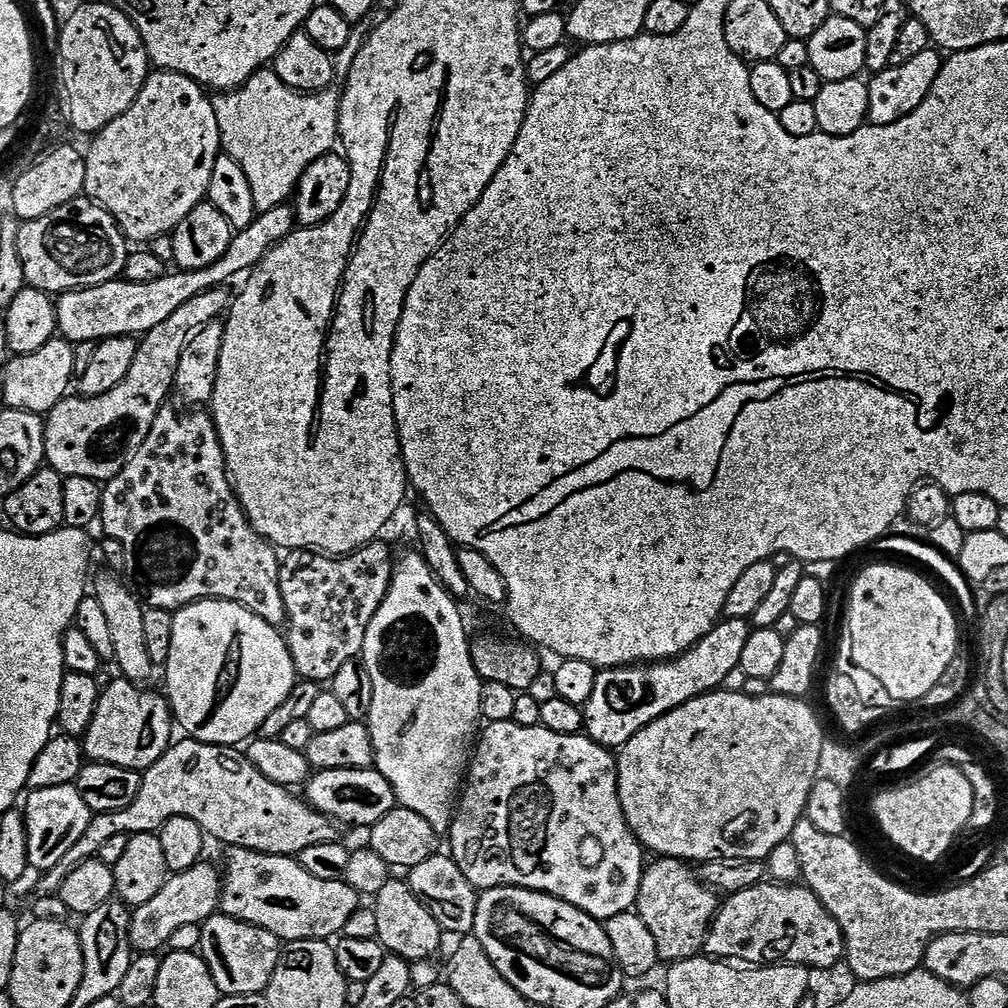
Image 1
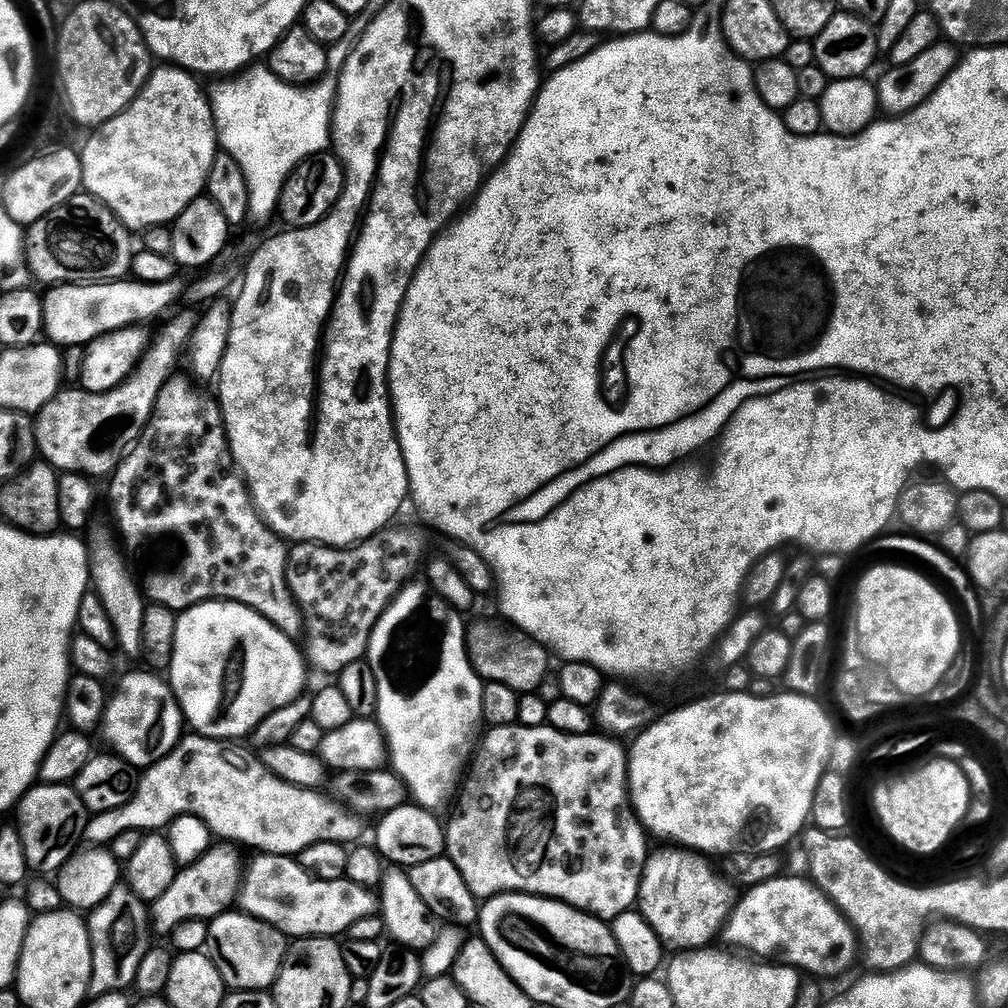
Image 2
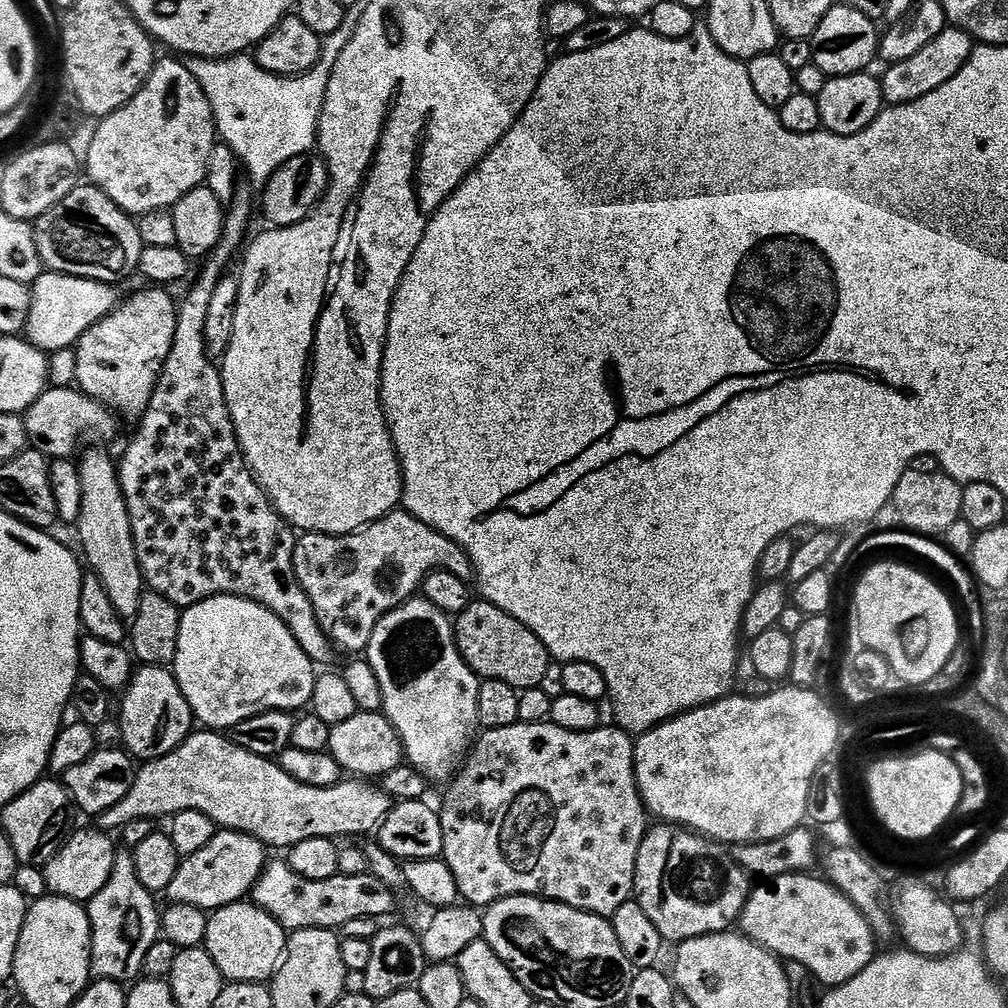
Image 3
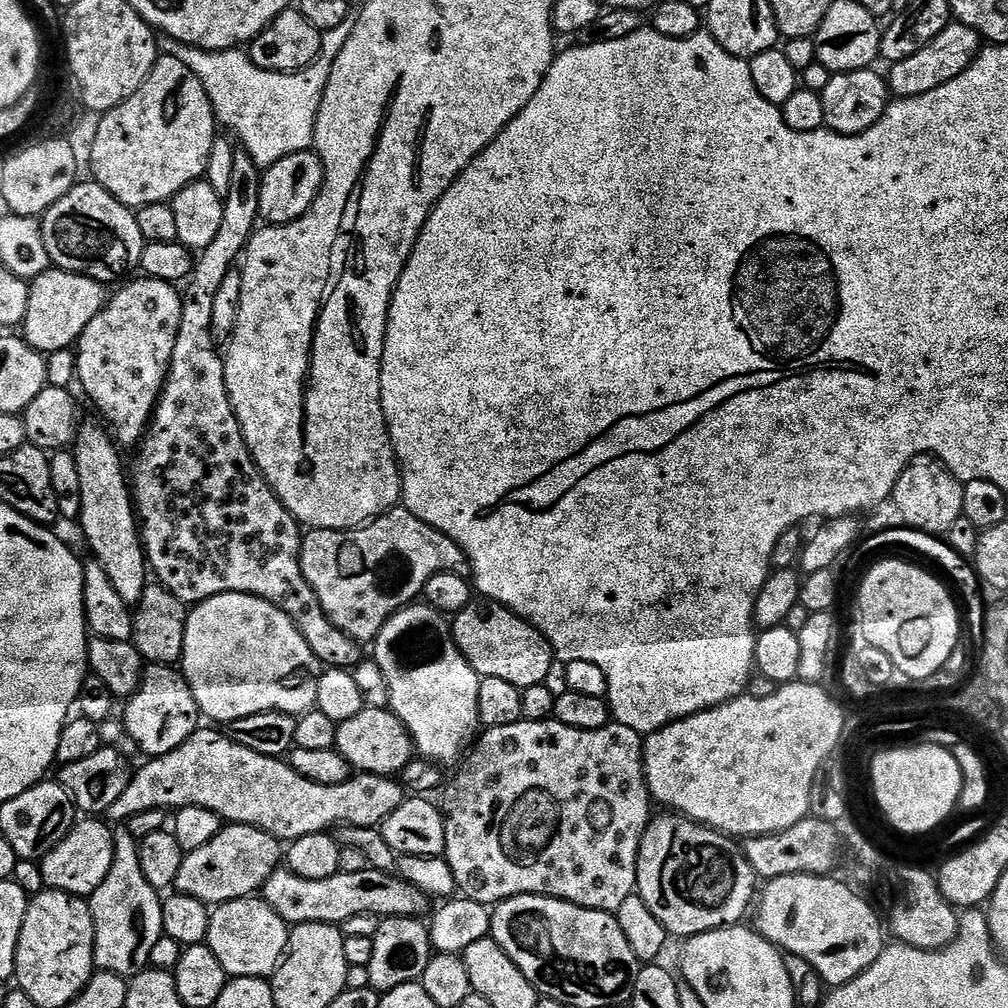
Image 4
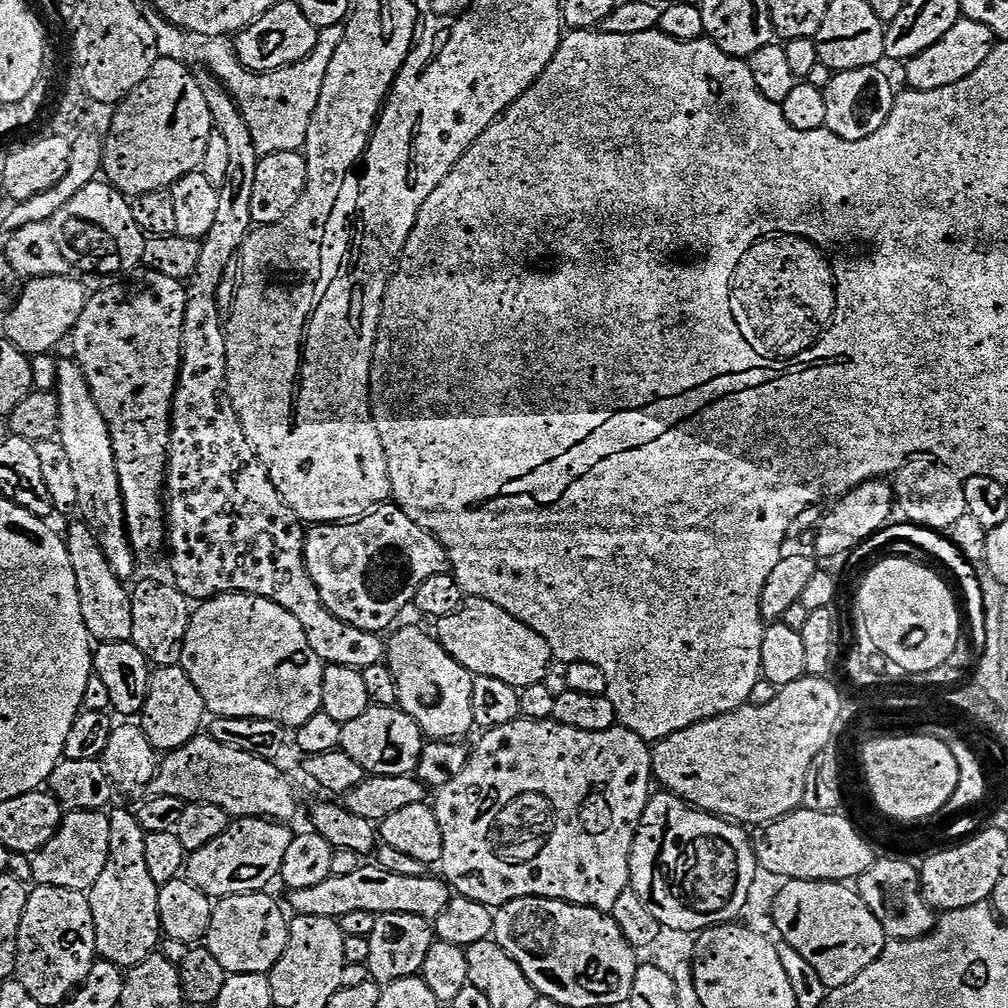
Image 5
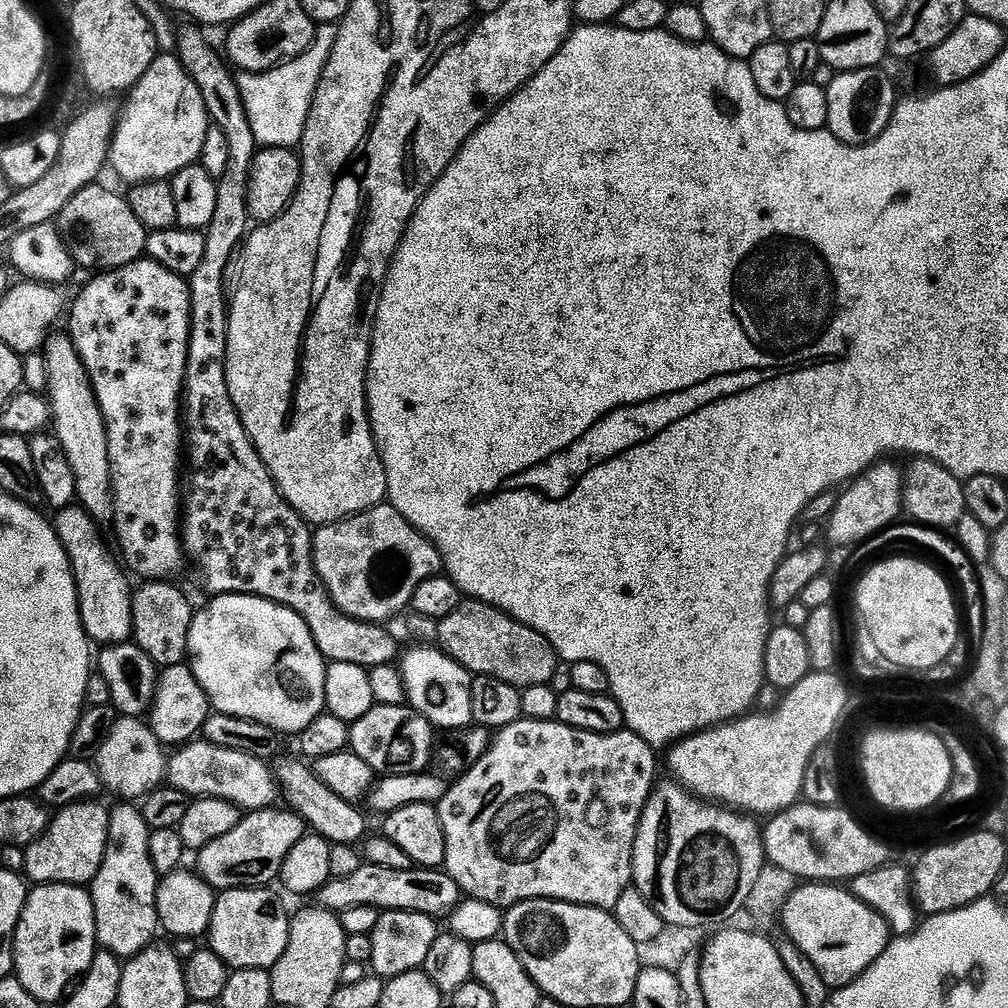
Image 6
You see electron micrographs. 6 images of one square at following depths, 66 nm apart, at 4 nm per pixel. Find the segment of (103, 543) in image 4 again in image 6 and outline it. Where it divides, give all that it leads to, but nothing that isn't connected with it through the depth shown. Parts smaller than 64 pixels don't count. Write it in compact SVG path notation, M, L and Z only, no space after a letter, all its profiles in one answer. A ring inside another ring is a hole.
M54 335L47 337L42 349L48 371L46 399L51 409L50 424L55 436L60 439L66 458L70 458L70 466L76 479L76 500L96 521L104 522L112 512L112 475L102 410L98 406L88 371L71 335Z

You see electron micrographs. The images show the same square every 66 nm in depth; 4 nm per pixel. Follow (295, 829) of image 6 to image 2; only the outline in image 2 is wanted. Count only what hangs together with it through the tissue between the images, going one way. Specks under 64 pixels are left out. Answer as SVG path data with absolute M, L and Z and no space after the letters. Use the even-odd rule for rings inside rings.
M220 842L209 848L202 858L198 858L198 862L181 867L174 882L170 882L170 890L166 890L166 894L162 894L162 898L151 905L150 916L155 931L157 928L164 934L170 934L187 920L210 922L229 911L237 903L242 891L242 864L240 868L240 856L235 851L239 852L231 843Z

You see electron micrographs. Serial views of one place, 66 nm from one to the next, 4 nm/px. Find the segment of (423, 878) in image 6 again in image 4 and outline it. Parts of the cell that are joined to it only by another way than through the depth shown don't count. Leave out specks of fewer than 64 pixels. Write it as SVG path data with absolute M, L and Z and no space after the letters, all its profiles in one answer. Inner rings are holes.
M372 867L361 872L339 871L335 876L321 880L298 878L293 872L278 870L265 882L262 896L289 926L310 922L342 926L355 916L424 918L430 912L430 897L418 886L406 882L391 871L380 872Z

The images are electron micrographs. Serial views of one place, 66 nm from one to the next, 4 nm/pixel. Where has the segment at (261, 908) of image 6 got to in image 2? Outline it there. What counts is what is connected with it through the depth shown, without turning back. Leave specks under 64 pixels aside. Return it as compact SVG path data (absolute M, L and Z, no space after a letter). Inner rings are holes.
M229 910L208 924L208 957L218 966L225 985L237 992L262 992L276 983L290 944L283 932L248 915L243 910Z

